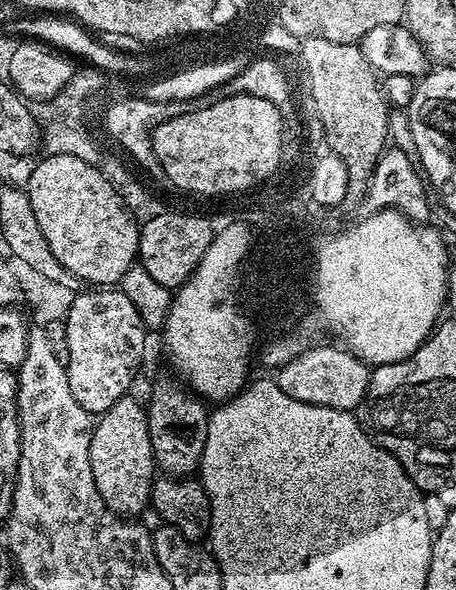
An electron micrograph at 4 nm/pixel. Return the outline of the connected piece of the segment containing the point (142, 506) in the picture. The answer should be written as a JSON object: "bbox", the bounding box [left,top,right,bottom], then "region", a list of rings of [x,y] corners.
{"bbox":[89,396,155,516],"region":[[[133,396],[115,400],[115,404],[111,404],[111,408],[96,419],[89,451],[95,488],[99,488],[99,496],[109,510],[118,516],[137,516],[133,514],[150,509],[155,463],[149,435],[149,416],[142,403],[140,406]]]}

